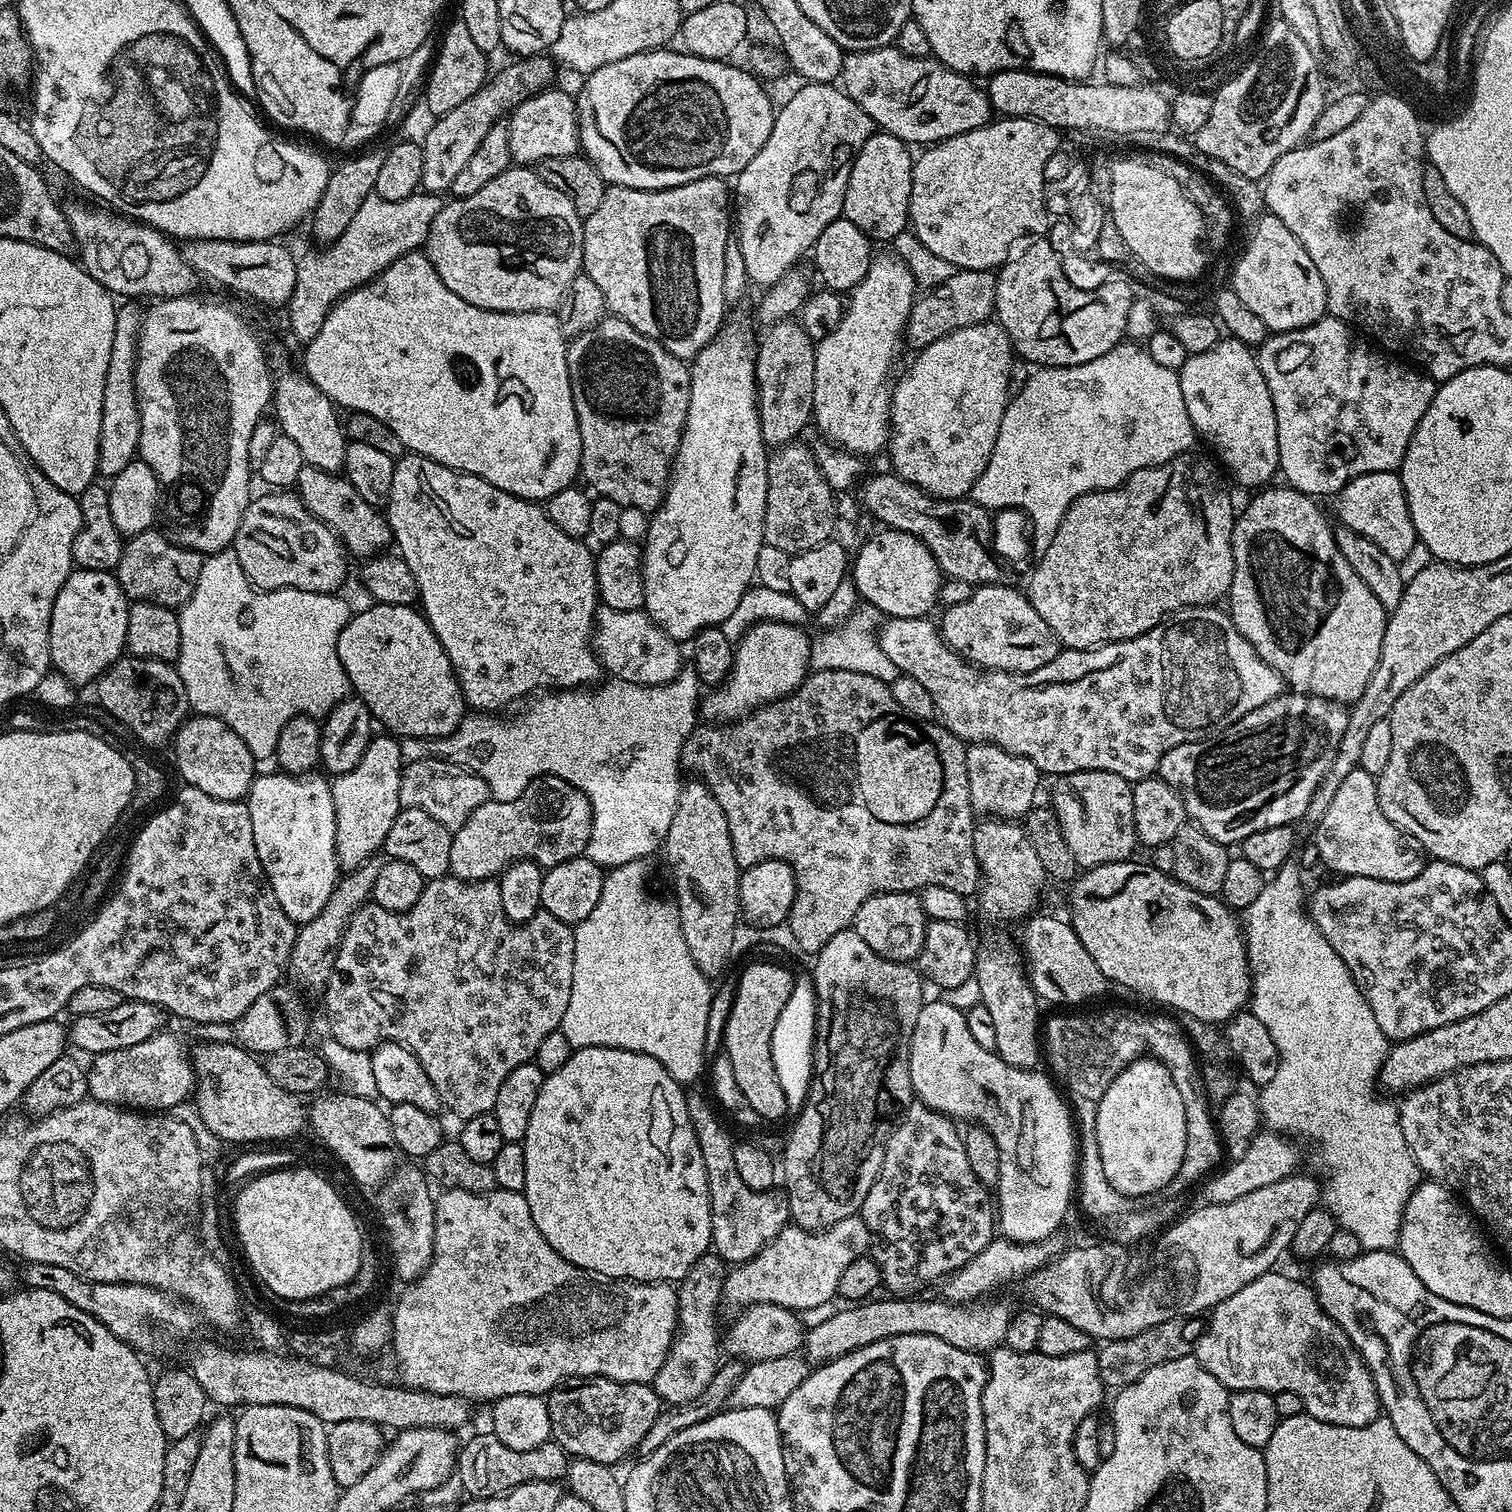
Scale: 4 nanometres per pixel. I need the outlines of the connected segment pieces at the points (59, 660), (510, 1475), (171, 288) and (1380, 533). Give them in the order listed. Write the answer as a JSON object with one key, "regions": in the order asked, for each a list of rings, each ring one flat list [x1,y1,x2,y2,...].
{"regions":[[[76,568,62,582,50,614,52,668,77,686,91,685,126,652,129,599,112,572]],[[491,1434,476,1436,473,1440,463,1441,458,1452,458,1475,463,1491,469,1497,502,1496,519,1484,535,1480,563,1481,568,1474,568,1453,563,1452,554,1442,538,1446,534,1450,510,1450,502,1446,498,1438]],[[76,204,67,209,66,215,78,252,80,248,79,263,106,291,124,296,120,298,190,296,197,291,201,277,186,263,180,248,169,237,157,228,100,208]],[[1367,472,1354,478,1342,491,1334,497,1336,516,1339,523,1362,538,1368,538,1379,546,1390,558,1401,560,1414,550,1417,544,1414,522,1410,518,1410,510,1406,502,1404,487,1396,472]]]}

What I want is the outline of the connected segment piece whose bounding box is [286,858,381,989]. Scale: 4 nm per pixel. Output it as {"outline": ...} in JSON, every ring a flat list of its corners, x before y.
{"outline":[[373,858,362,866,345,871,337,879,330,898,326,900,326,906,322,908,322,914,318,914,318,918,314,918,309,924,299,925,292,957,288,959,286,969,287,975,289,977,292,975,293,985,304,989,312,988,315,984,317,986,327,984,336,961,336,952,340,948,340,939,344,937,344,929,348,927,352,915,371,901,372,887,374,881,378,879,380,866,381,861]]}

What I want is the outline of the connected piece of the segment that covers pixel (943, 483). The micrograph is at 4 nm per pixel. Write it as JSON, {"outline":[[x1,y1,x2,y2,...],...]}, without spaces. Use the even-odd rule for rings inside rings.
{"outline":[[985,322,966,326,965,328,955,328,946,338,938,338,938,342,930,342,926,347,919,349,915,353,916,361,908,368,908,373,895,381,892,389,892,423,890,425,890,435,888,438,887,455,892,455,891,471,897,476,901,476,906,482,918,486,923,492,928,492,938,500,962,500,971,493,974,482,986,470,986,462,990,462,990,454,994,450,994,442,998,442,998,426,1002,426,1002,414,1008,409,1009,394,1007,392,1007,382,1010,381,1010,366,1014,357,1014,349,1006,330,999,322]]}

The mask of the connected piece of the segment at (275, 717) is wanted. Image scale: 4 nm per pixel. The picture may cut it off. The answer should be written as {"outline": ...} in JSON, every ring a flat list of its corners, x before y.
{"outline":[[235,547,216,552,213,556,204,557,204,565,198,574,198,582,194,586,194,594,190,594,190,598,178,612,182,646,178,658,174,662,174,667,184,683,189,709,201,716,213,716,226,722,226,726,230,726,230,730,234,730,234,734,238,734,238,738,242,738,242,742,246,744,246,750,250,750,250,754,257,762,271,761,276,754,278,734,282,734,282,726,286,726,286,722,290,718,295,716,323,718,328,715,330,710,334,710,334,706,338,706,338,702,348,699,350,695,348,675,338,658,338,634,342,634,342,630,347,626,350,619,348,604,342,597,343,595,340,594,311,592,297,588,257,590,248,581,248,576,242,570,242,562,238,562]]}

